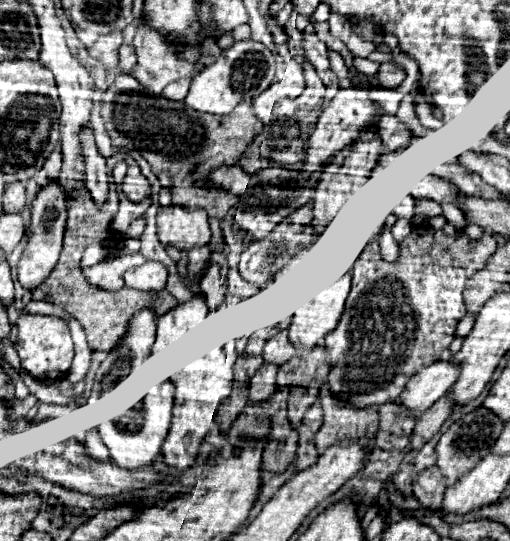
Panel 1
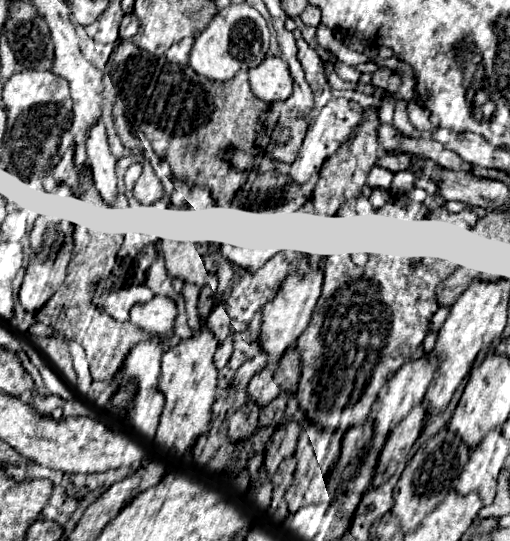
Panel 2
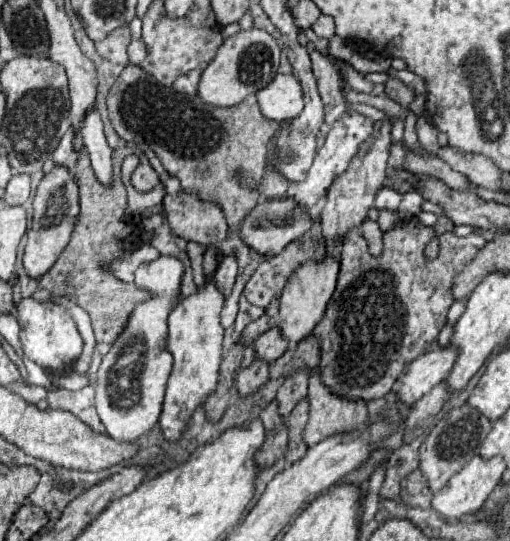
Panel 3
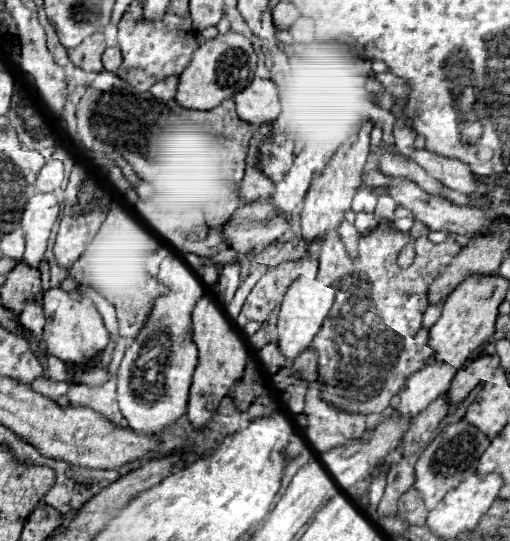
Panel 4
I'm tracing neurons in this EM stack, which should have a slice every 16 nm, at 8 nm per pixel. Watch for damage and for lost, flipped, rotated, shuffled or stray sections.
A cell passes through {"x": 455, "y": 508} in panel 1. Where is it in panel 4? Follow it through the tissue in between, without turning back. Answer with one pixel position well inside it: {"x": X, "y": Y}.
{"x": 458, "y": 515}

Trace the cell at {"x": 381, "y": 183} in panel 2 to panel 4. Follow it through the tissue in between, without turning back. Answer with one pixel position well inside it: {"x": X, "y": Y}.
{"x": 369, "y": 204}

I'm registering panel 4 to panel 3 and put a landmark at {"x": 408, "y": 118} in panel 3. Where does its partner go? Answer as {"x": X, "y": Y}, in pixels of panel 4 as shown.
{"x": 387, "y": 121}

